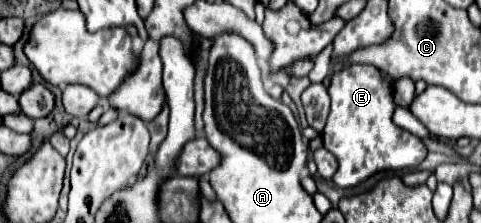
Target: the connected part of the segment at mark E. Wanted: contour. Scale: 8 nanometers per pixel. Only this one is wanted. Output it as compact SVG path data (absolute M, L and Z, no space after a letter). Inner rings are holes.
M353 64L341 72L335 72L329 84L329 96L330 111L321 136L323 146L339 160L339 170L333 176L333 182L339 188L355 188L383 170L415 168L427 158L427 148L421 138L395 126L393 86L381 76L377 68ZM347 126L353 126L353 136L345 134Z

